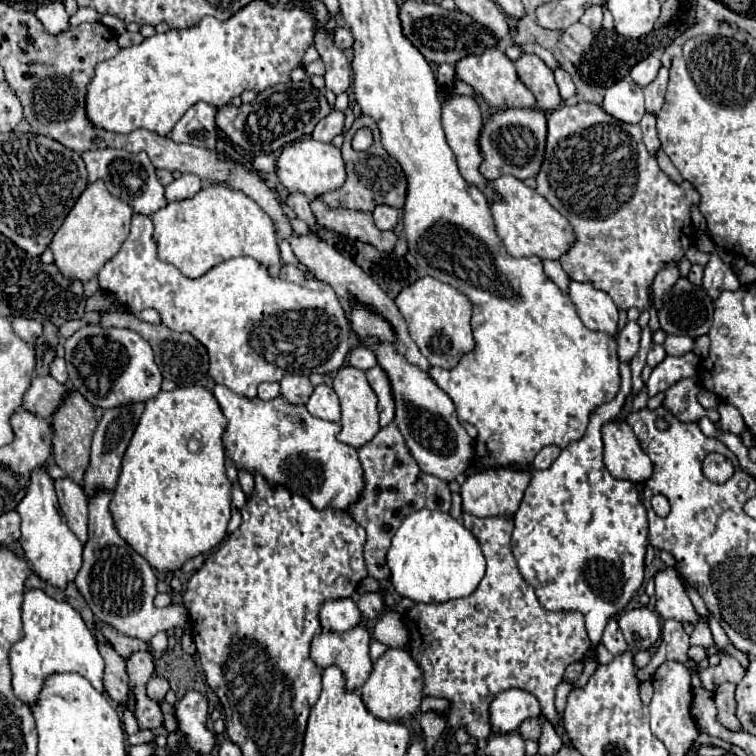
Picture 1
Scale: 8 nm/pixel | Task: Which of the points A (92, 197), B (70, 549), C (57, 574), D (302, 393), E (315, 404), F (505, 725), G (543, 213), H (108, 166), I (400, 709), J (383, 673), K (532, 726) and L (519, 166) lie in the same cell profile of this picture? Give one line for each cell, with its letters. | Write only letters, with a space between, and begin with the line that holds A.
A
B C
D
E
F
G
H
I J
K
L

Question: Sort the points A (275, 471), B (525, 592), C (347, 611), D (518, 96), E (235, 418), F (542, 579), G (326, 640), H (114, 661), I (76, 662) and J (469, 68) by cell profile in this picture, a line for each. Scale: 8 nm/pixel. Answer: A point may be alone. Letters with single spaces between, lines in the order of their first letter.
A E
B
C
D J
F
G
H
I

